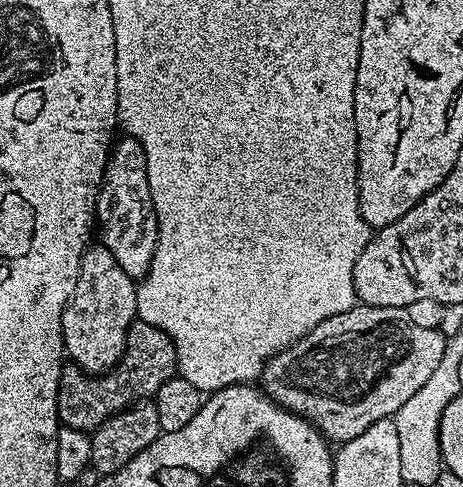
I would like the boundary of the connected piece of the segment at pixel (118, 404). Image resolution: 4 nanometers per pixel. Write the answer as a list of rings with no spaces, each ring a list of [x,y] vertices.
[[[137,318],[128,327],[124,353],[115,368],[107,373],[105,380],[108,381],[105,382],[104,388],[100,388],[99,382],[96,381],[99,379],[83,372],[71,362],[61,367],[56,413],[63,427],[91,434],[115,412],[123,412],[130,402],[155,397],[158,386],[162,386],[162,382],[174,375],[177,375],[174,342],[165,332],[150,326],[150,322]]]

